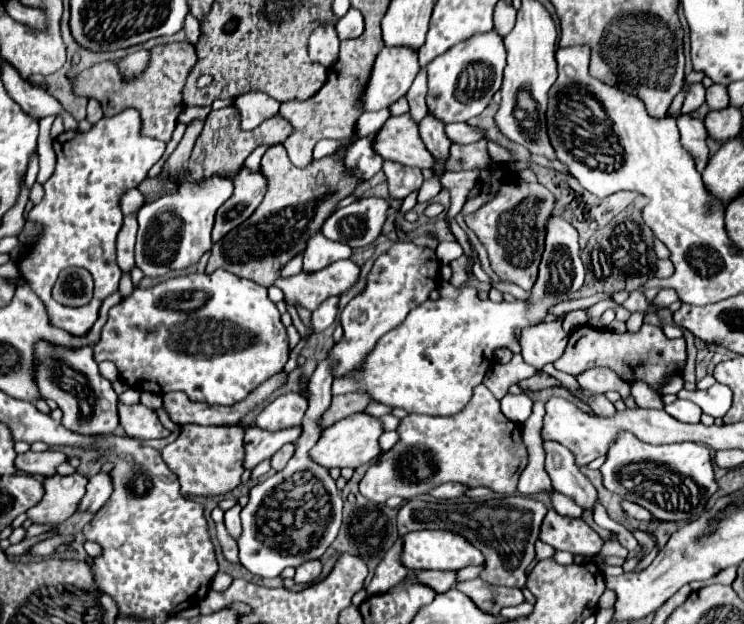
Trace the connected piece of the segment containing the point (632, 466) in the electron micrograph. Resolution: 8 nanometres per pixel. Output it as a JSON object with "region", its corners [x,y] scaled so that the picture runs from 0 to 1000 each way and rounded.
{"region":[[[847,694],[831,697],[806,755],[817,787],[868,813],[890,835],[917,835],[941,825],[949,803],[968,784],[952,716],[935,710],[871,713]]]}

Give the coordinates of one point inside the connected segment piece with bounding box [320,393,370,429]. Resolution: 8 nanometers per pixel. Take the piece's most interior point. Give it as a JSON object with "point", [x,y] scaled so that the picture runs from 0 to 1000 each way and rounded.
{"point":[460,649]}

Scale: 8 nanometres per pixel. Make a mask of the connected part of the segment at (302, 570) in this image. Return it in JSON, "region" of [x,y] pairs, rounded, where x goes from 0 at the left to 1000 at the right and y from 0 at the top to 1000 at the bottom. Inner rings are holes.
{"region":[[[430,899],[406,902],[406,909],[398,909],[395,931],[398,934],[422,934],[430,925],[430,915],[433,915],[433,902]]]}

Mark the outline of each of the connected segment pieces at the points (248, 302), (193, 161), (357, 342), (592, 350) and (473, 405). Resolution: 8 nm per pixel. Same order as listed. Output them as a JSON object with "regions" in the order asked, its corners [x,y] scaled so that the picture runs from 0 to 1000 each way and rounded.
{"regions":[[[[293,431],[285,441],[258,438],[226,447],[202,463],[180,463],[172,479],[164,479],[148,495],[145,514],[137,524],[134,546],[126,553],[126,575],[153,579],[161,604],[180,623],[202,630],[247,627],[258,643],[315,649],[339,623],[382,591],[390,569],[387,534],[376,514],[371,489],[360,479],[358,460]]],[[[306,168],[306,171],[296,175],[296,178],[285,178],[277,188],[277,200],[274,200],[263,232],[261,232],[261,242],[258,242],[258,252],[255,252],[255,261],[253,261],[253,287],[263,290],[263,293],[282,284],[282,280],[304,280],[304,284],[312,287],[325,271],[331,252],[344,236],[382,229],[395,210],[392,200],[376,184],[355,194],[349,204],[344,204],[339,210],[323,210],[320,200],[323,200],[320,178],[312,168]]],[[[532,386],[503,418],[503,428],[492,447],[492,460],[457,502],[462,540],[444,563],[444,572],[454,579],[449,591],[452,604],[484,588],[487,575],[503,559],[505,546],[516,534],[540,521],[556,492],[578,479],[578,466],[589,463],[591,454],[591,428],[594,421],[589,418],[586,402],[554,386]]],[[[866,518],[858,534],[825,534],[817,527],[804,527],[796,521],[782,521],[766,534],[763,556],[758,569],[745,579],[745,588],[750,595],[780,601],[796,588],[817,588],[823,591],[836,611],[852,614],[866,611],[871,614],[884,633],[890,633],[890,620],[906,604],[917,601],[922,585],[922,543],[898,543],[890,530],[890,524]]],[[[642,617],[637,623],[632,646],[618,662],[605,668],[546,665],[538,675],[532,691],[538,697],[538,707],[524,723],[516,723],[484,771],[484,790],[503,806],[519,806],[519,800],[527,793],[535,793],[543,803],[548,803],[548,800],[573,793],[583,780],[602,771],[624,774],[629,780],[651,777],[651,780],[659,780],[664,790],[685,793],[685,790],[694,790],[696,764],[710,742],[710,726],[699,700],[699,681],[677,668],[677,662],[672,659],[669,639],[664,639],[664,633],[651,617]]]]}

